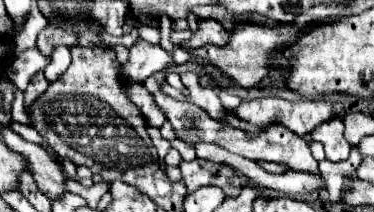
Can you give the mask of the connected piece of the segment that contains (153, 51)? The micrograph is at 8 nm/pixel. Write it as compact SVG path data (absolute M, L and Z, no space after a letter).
M138 40L130 48L130 58L122 66L122 76L126 76L126 80L130 80L130 82L144 82L148 76L152 76L154 72L160 72L160 70L170 70L176 74L196 72L202 76L206 68L202 64L198 64L196 60L188 60L186 64L176 64L164 48L148 44L146 40Z

